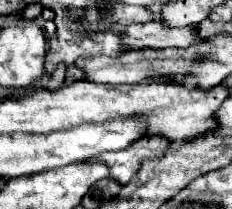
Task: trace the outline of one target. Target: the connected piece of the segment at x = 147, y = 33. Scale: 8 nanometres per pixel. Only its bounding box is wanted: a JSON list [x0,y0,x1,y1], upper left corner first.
[124,20,204,48]

